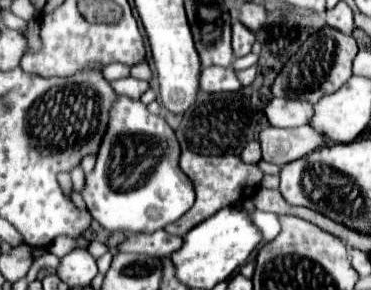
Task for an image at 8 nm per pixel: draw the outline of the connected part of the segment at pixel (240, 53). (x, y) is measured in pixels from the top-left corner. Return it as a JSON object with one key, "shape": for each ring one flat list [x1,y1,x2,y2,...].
{"shape":[[240,21,232,23,232,49,234,49,234,57,244,57,250,53,252,45,254,45,254,33,250,29,246,29]]}

